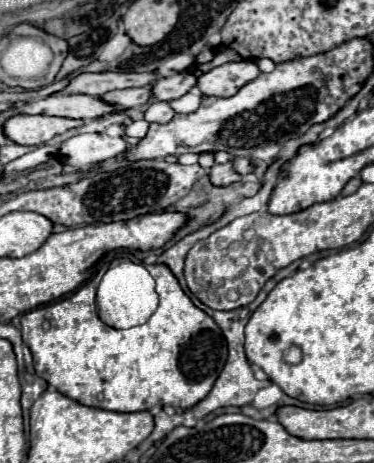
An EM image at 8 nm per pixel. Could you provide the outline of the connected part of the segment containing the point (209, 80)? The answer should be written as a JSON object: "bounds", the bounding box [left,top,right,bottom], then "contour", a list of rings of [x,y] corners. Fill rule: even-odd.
{"bounds":[197,61,259,97],"contour":[[[233,61],[209,73],[201,73],[197,87],[205,97],[233,97],[243,85],[257,79],[259,73],[253,61]]]}

